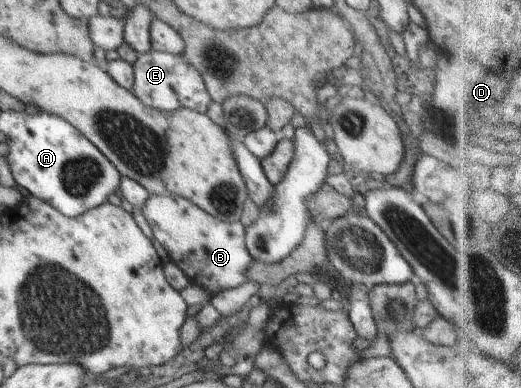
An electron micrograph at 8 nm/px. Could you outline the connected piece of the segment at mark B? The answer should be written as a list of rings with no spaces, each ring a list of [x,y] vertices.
[[[150,195],[141,209],[154,238],[191,283],[208,290],[211,296],[232,289],[248,280],[245,274],[253,259],[245,244],[245,227],[241,222],[223,222],[190,200],[173,195]]]

